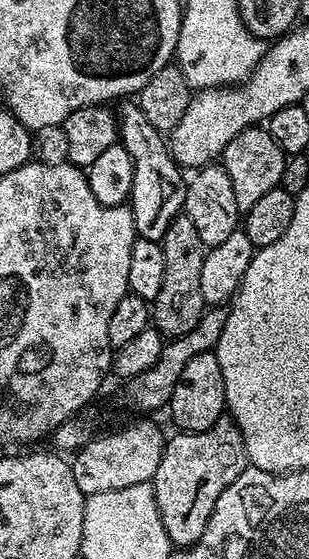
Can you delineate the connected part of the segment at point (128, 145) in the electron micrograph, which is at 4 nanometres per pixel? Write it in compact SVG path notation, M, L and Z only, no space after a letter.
M124 100L118 106L117 120L119 141L133 159L133 187L129 208L133 215L136 234L150 241L162 242L165 231L169 229L169 223L173 223L173 219L183 213L187 194L184 170L172 157L164 134L160 133L157 127L153 127L149 119L145 119L145 111L141 111L141 107L134 100Z

